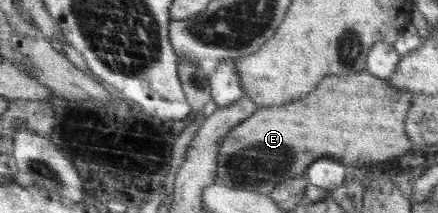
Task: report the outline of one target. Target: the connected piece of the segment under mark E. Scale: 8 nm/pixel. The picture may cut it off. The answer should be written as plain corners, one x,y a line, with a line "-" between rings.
366,71
356,75
330,75
306,95
306,99
290,101
280,107
258,107
255,112
235,125
223,135
219,143
216,181
222,185
240,190
254,190
269,194
284,180
305,176
308,165
320,157
334,157
342,163
371,163
385,161
388,157
402,155
412,147
410,139
404,135
404,119
412,106
412,94
404,89
394,89
375,75

